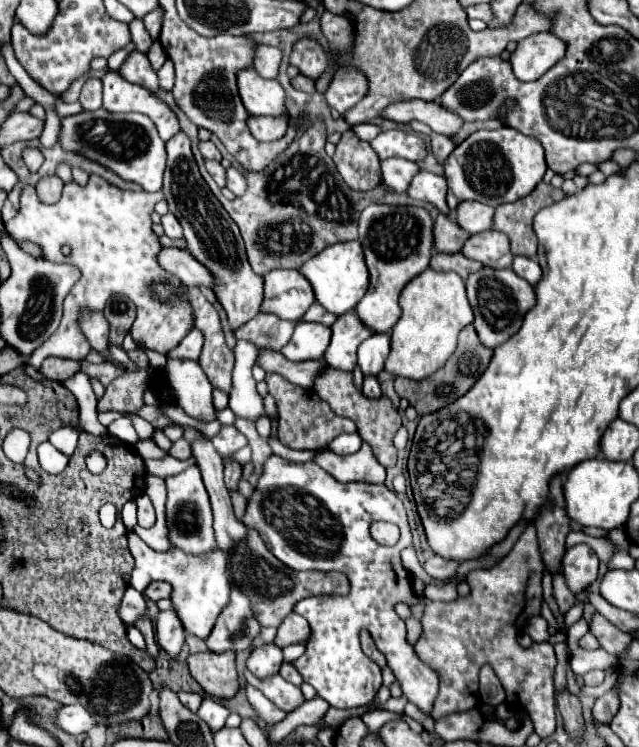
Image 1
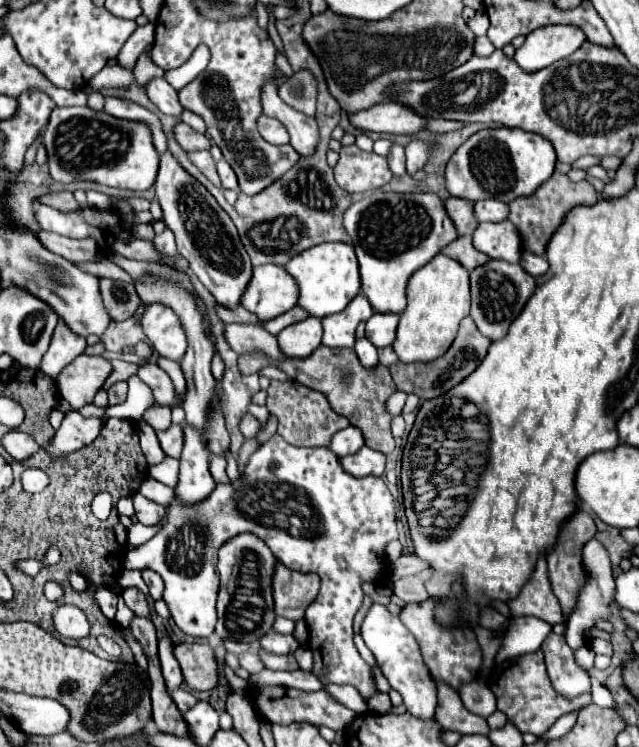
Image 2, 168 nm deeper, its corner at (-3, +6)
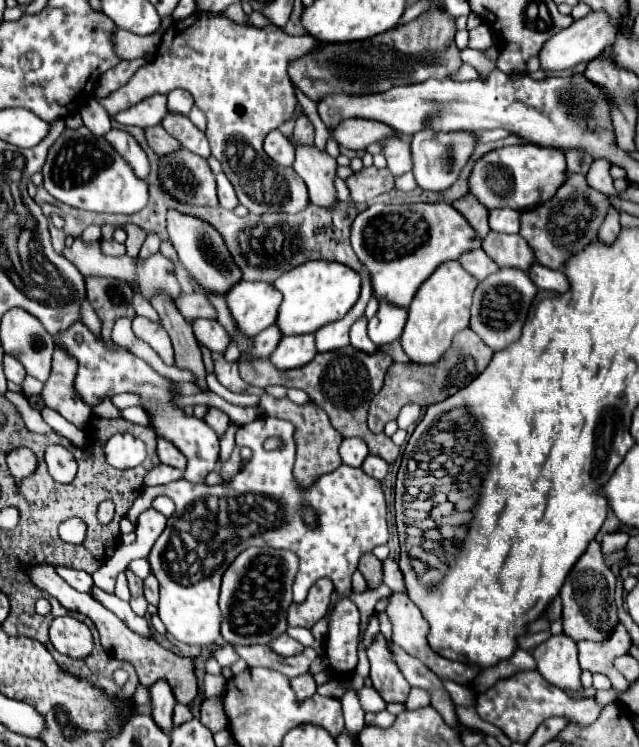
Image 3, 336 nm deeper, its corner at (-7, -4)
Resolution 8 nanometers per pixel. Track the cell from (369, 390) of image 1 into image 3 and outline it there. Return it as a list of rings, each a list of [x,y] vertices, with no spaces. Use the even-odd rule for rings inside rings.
[[[365,317],[361,321],[357,321],[357,323],[353,323],[353,327],[351,327],[351,345],[357,351],[369,353],[369,355],[377,351],[377,347],[373,345],[373,341],[367,335],[367,319]]]

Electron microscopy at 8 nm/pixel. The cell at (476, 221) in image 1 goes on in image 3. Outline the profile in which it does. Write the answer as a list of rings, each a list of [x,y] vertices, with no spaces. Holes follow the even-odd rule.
[[[491,209],[489,211],[489,227],[497,233],[517,233],[519,231],[519,211],[513,209]]]

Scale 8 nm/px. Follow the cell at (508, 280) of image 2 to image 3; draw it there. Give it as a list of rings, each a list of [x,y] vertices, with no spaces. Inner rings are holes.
[[[499,269],[497,273],[479,281],[479,285],[473,293],[469,327],[493,351],[505,349],[507,345],[511,345],[513,341],[519,339],[521,327],[527,319],[527,311],[531,307],[531,301],[535,297],[535,293],[537,293],[537,287],[525,271],[521,271],[521,269]]]

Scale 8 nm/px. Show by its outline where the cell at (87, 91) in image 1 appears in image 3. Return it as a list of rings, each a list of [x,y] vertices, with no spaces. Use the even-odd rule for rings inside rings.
[[[91,99],[83,109],[81,109],[83,123],[93,131],[93,135],[105,135],[111,127],[111,117],[109,113],[95,101]]]

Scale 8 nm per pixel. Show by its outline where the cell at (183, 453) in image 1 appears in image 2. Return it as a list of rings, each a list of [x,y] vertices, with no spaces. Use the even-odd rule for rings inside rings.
[[[171,423],[169,429],[157,431],[157,439],[159,439],[159,445],[165,451],[165,455],[179,459],[181,449],[183,449],[183,429],[181,429],[181,425]]]

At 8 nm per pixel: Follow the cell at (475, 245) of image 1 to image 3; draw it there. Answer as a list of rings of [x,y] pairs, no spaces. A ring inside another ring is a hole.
[[[489,233],[483,239],[481,249],[499,265],[499,267],[513,267],[527,271],[535,261],[531,247],[521,235],[507,235],[507,233]]]

